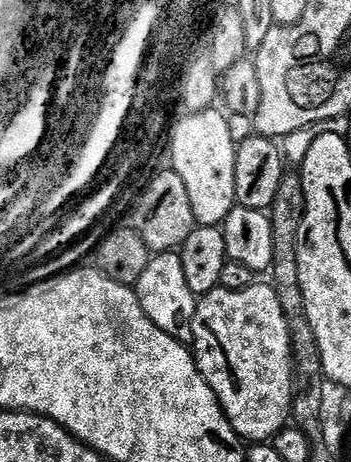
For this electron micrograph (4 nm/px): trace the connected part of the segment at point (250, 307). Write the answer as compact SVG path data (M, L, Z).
M254 283L241 290L220 287L202 298L201 321L202 317L208 331L215 336L232 375L235 376L235 401L223 401L223 410L227 412L231 426L244 442L270 442L271 436L281 432L283 424L292 420L292 401L295 395L295 359L291 348L291 331L280 300L270 285Z

